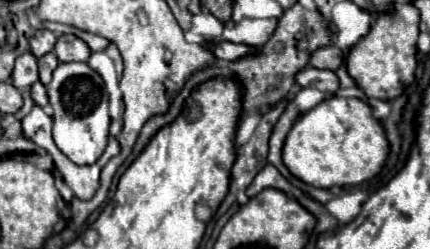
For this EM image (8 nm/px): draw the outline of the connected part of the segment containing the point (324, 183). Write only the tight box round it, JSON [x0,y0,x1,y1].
[284,97,390,187]

